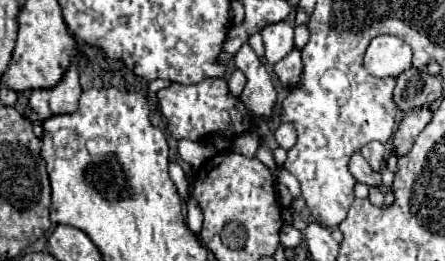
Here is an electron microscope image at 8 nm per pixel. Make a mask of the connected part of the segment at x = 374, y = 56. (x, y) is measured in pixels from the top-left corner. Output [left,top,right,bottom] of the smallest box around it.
[365,35,411,77]

